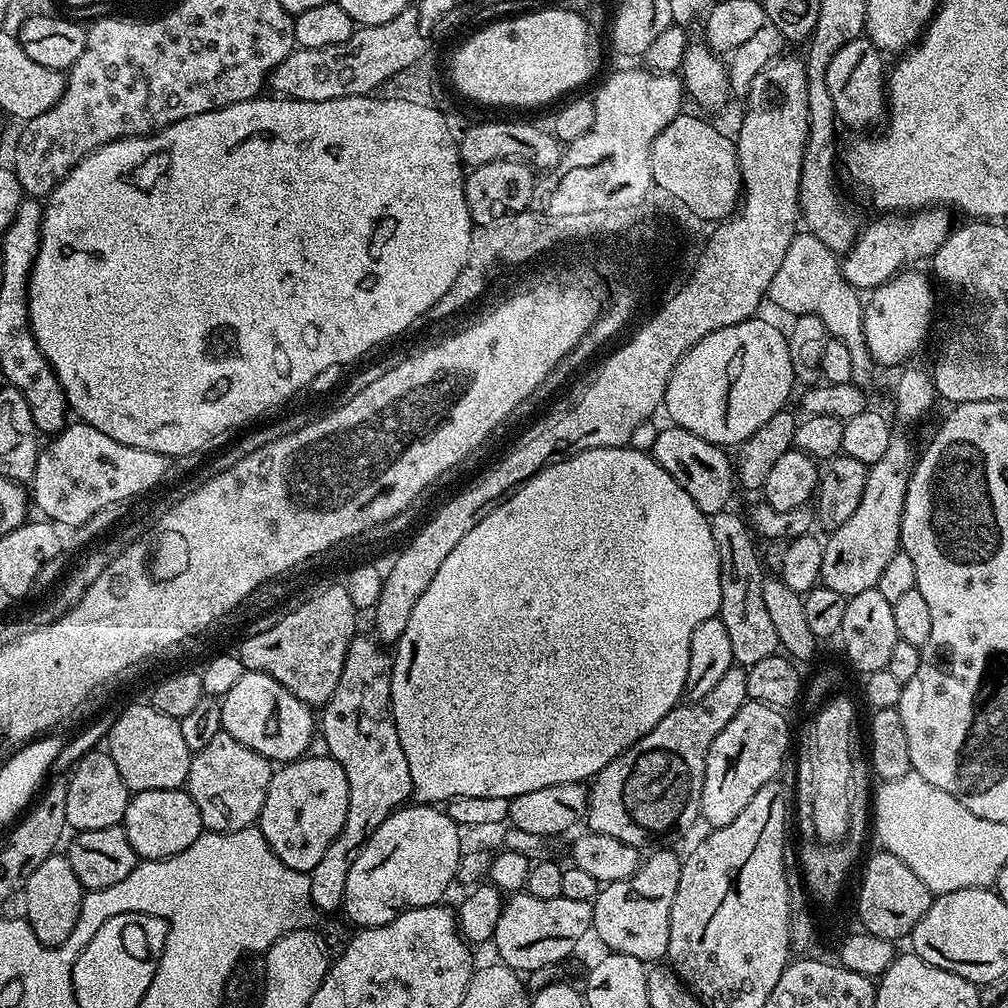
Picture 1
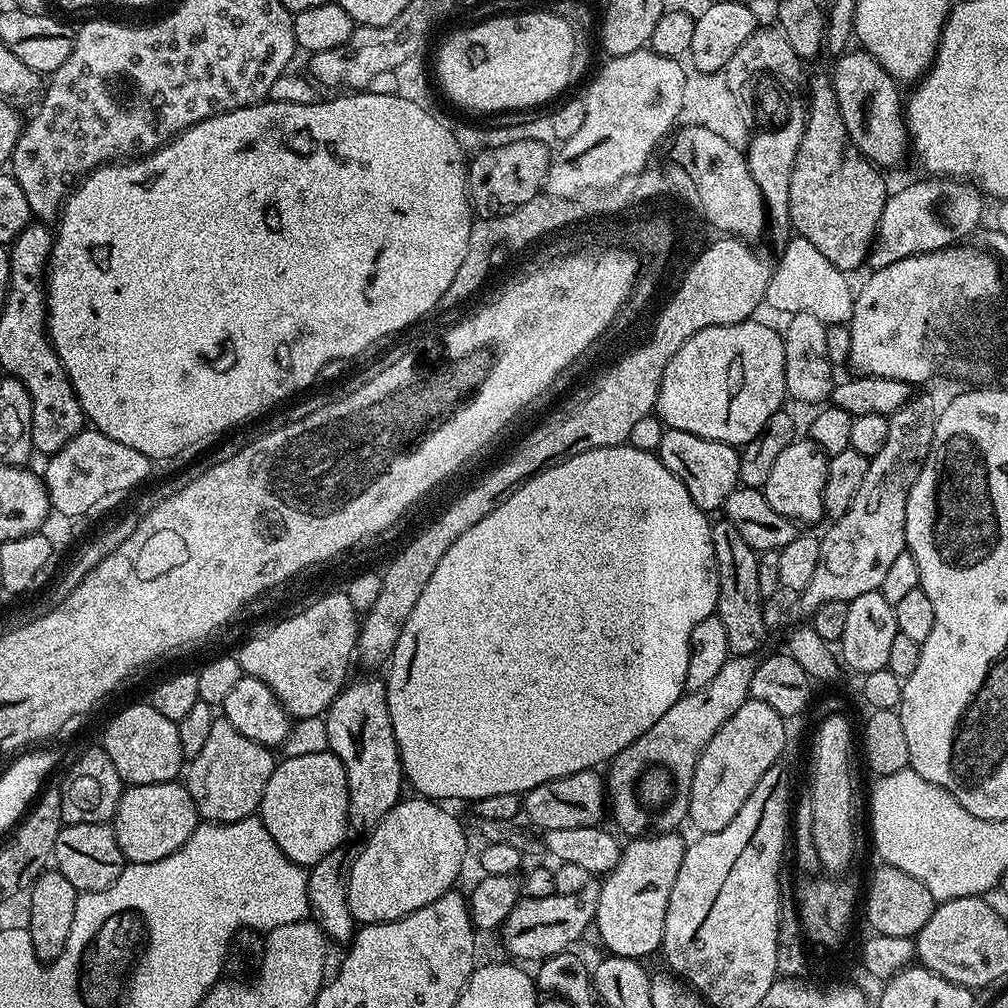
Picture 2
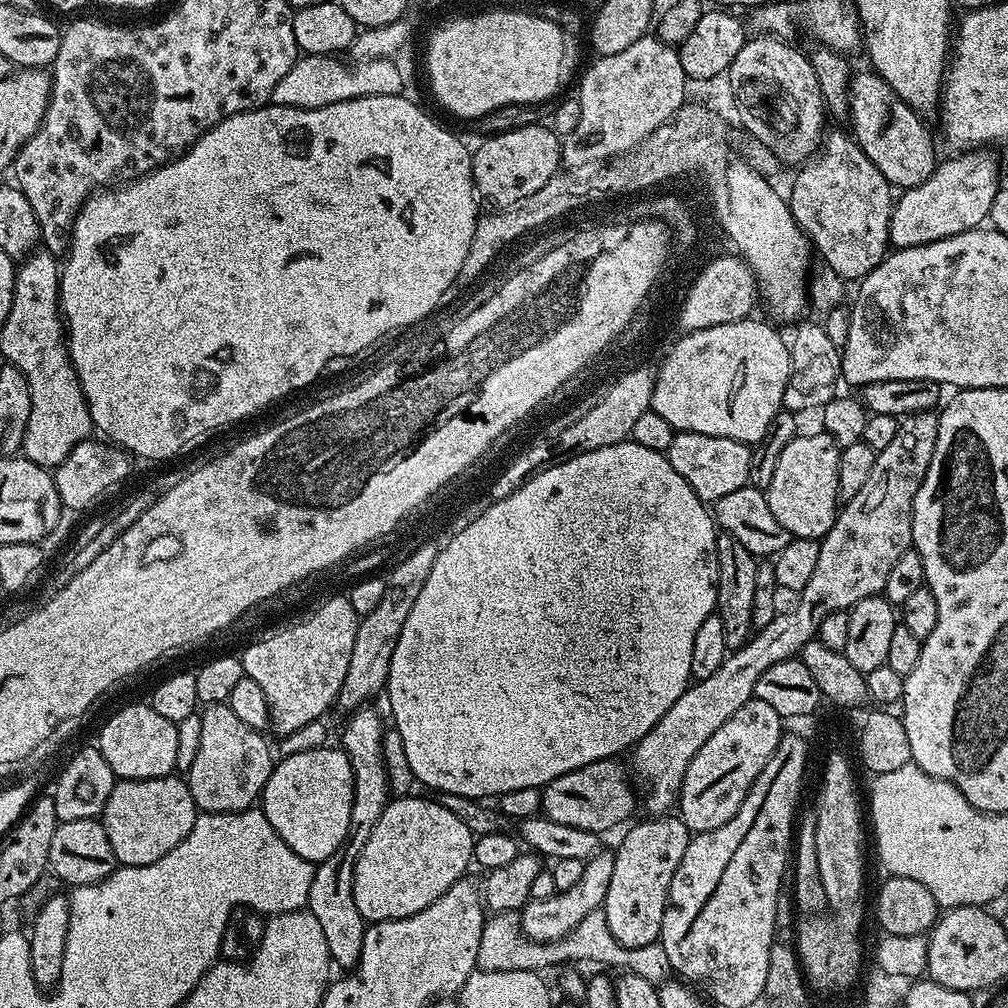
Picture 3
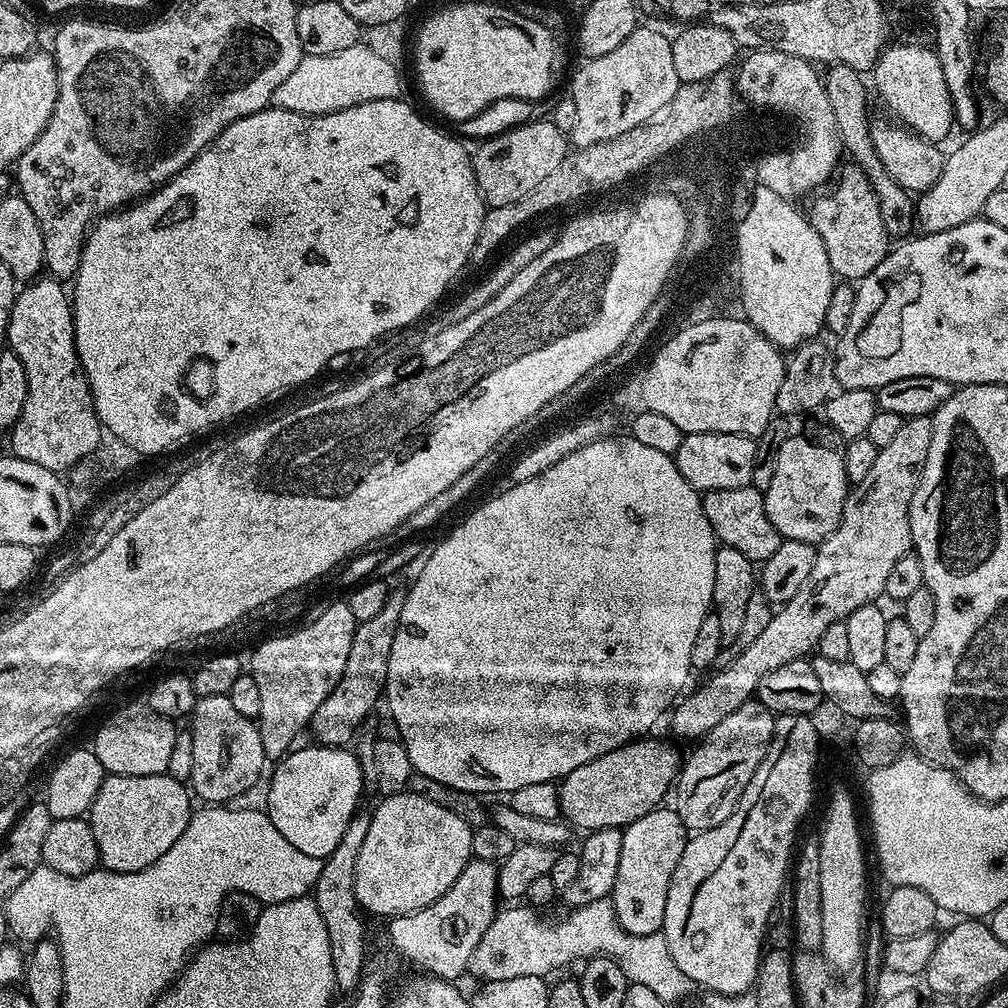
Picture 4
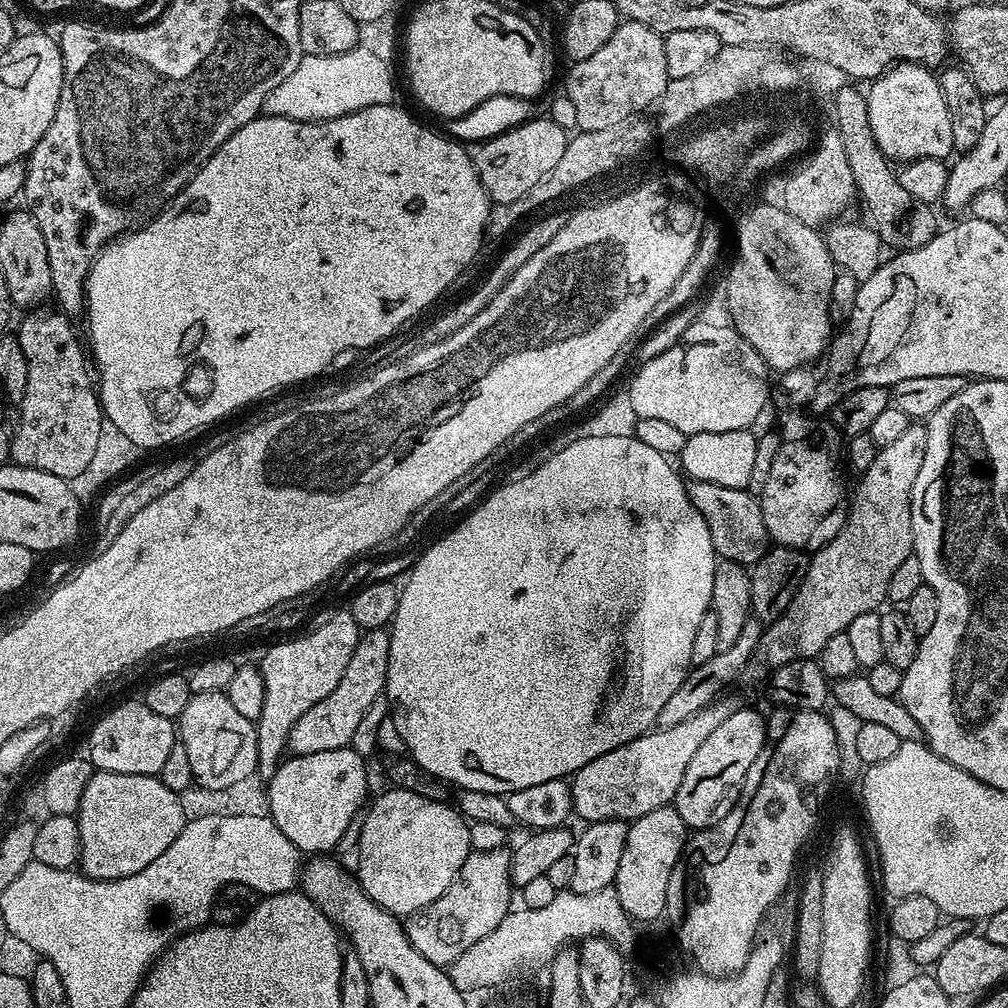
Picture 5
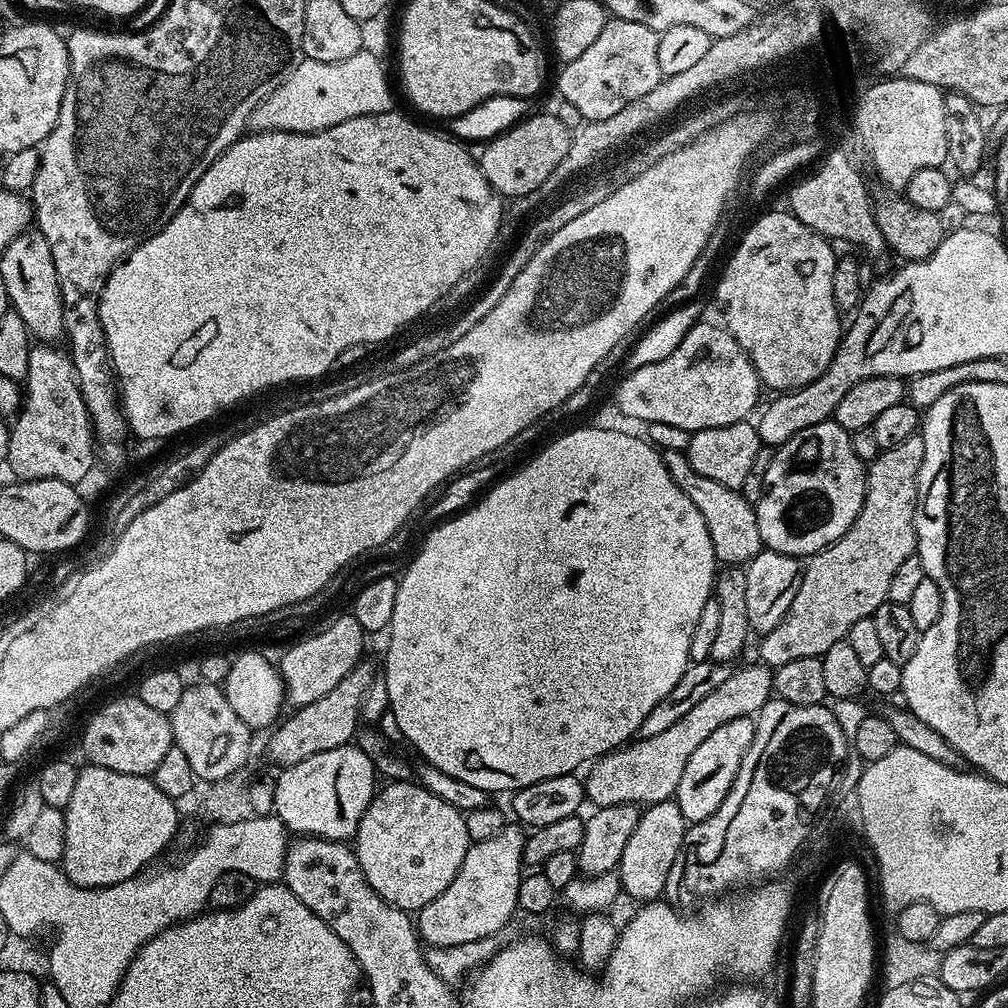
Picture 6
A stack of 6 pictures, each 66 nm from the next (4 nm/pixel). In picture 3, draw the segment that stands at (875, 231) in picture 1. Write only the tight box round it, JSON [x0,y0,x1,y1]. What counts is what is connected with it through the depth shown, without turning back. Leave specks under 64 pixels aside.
[888,150,1002,249]

